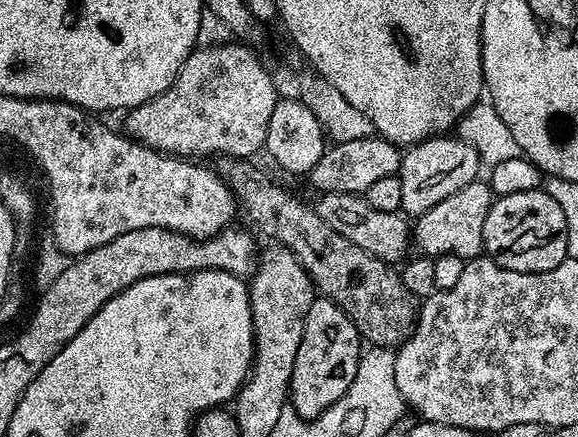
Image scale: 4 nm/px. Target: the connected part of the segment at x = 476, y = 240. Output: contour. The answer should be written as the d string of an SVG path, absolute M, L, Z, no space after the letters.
M475 181L464 185L464 189L452 193L452 197L444 197L440 205L432 205L432 209L417 216L412 227L413 246L419 247L422 250L419 252L426 257L458 255L467 261L479 258L483 254L484 217L488 217L491 202L492 190L489 182Z

